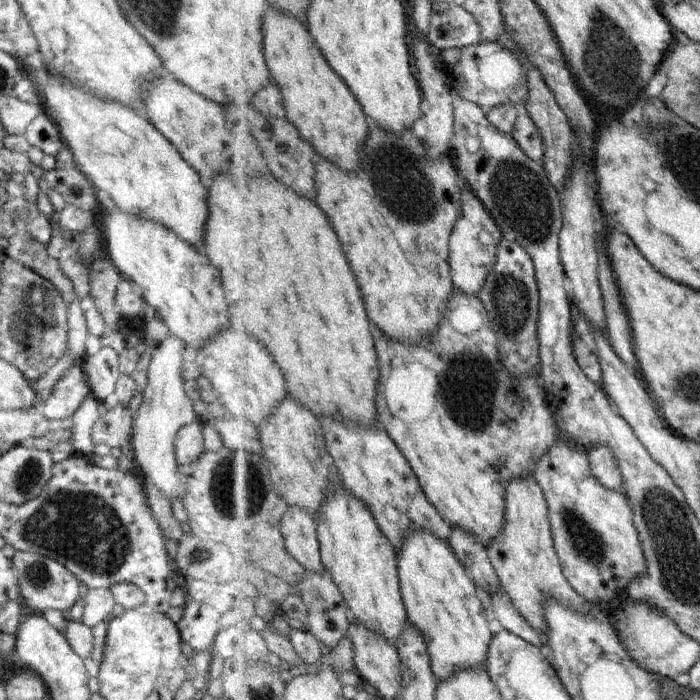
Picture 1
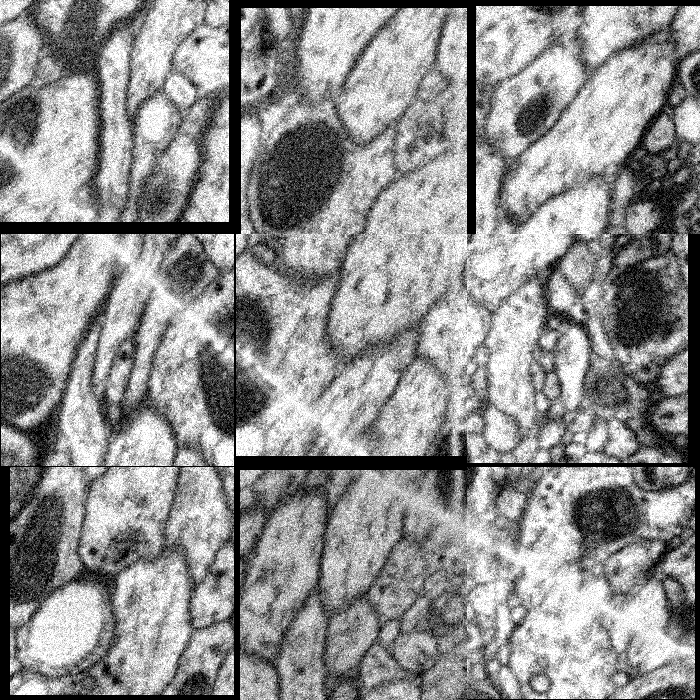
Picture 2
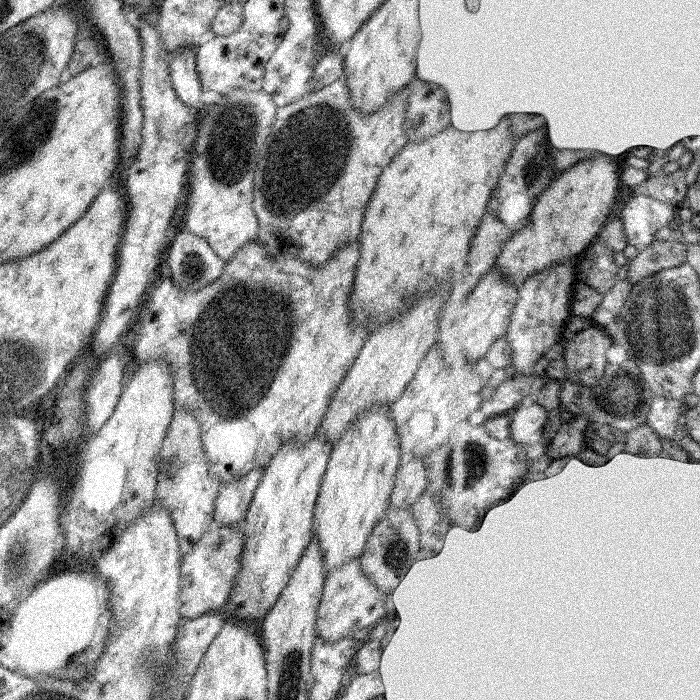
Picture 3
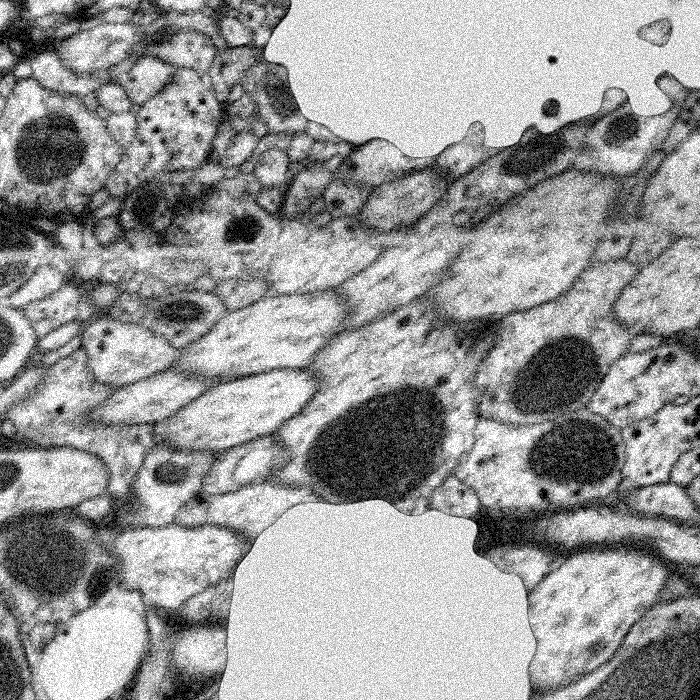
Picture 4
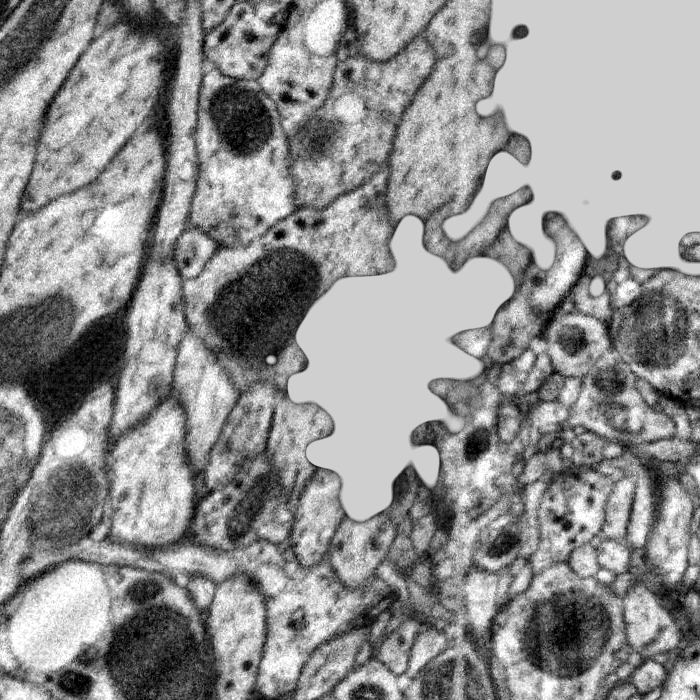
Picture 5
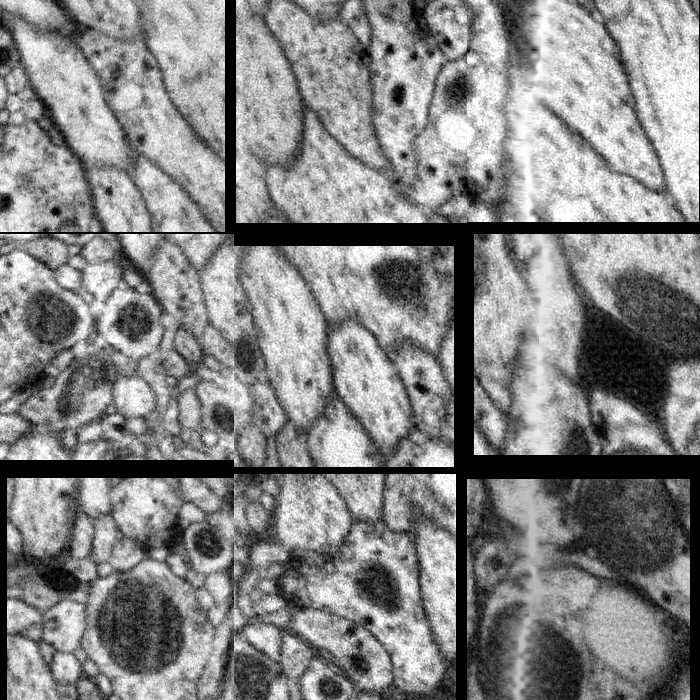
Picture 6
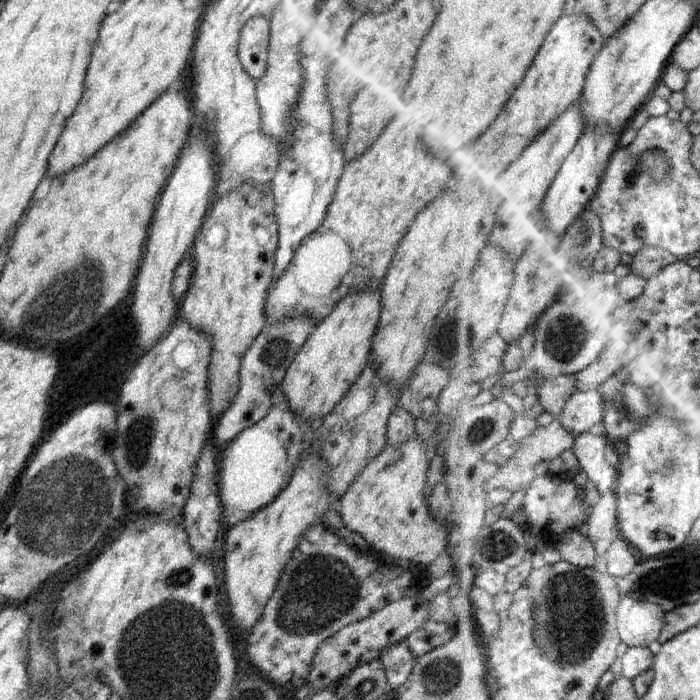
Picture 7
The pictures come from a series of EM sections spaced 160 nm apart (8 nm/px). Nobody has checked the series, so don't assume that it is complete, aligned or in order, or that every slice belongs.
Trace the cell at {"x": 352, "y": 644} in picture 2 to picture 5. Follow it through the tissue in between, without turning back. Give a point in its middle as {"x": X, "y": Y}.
{"x": 362, "y": 542}

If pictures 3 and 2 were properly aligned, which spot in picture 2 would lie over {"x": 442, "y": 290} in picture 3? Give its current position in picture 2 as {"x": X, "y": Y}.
{"x": 438, "y": 274}

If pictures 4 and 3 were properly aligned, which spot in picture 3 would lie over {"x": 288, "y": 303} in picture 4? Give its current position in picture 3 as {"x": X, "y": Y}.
{"x": 400, "y": 409}

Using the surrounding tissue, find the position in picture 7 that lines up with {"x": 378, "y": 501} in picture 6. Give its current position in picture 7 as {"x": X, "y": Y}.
{"x": 315, "y": 508}

